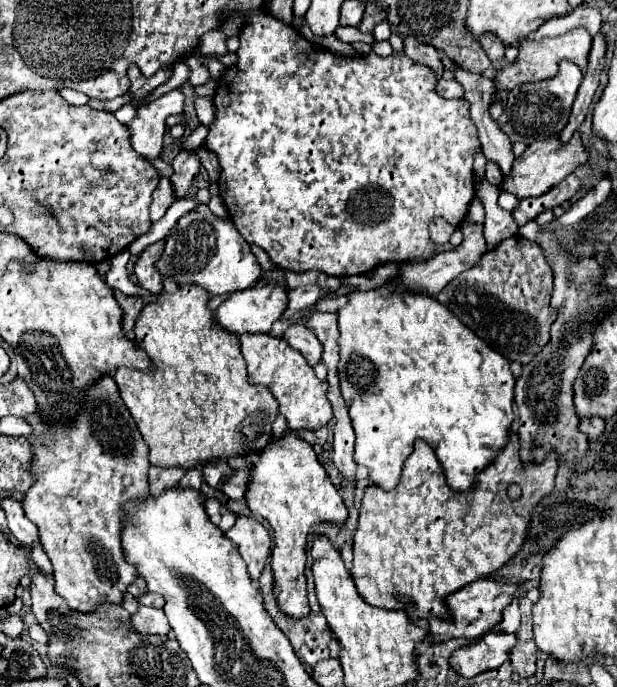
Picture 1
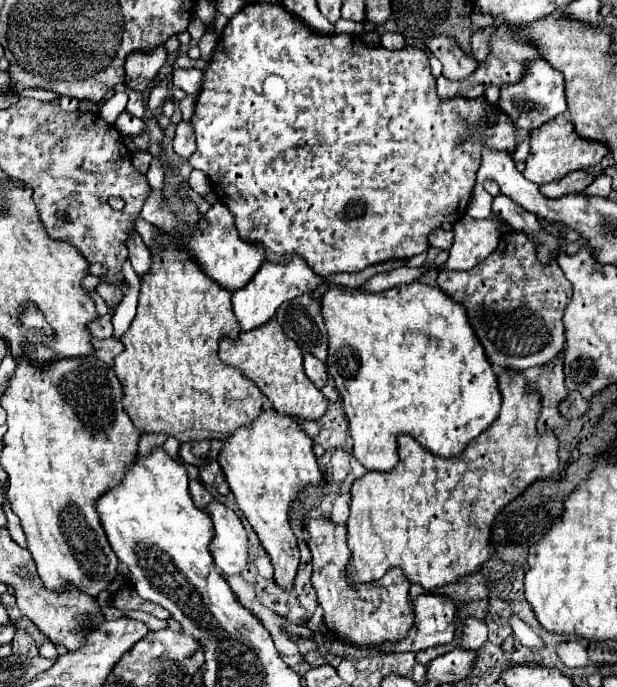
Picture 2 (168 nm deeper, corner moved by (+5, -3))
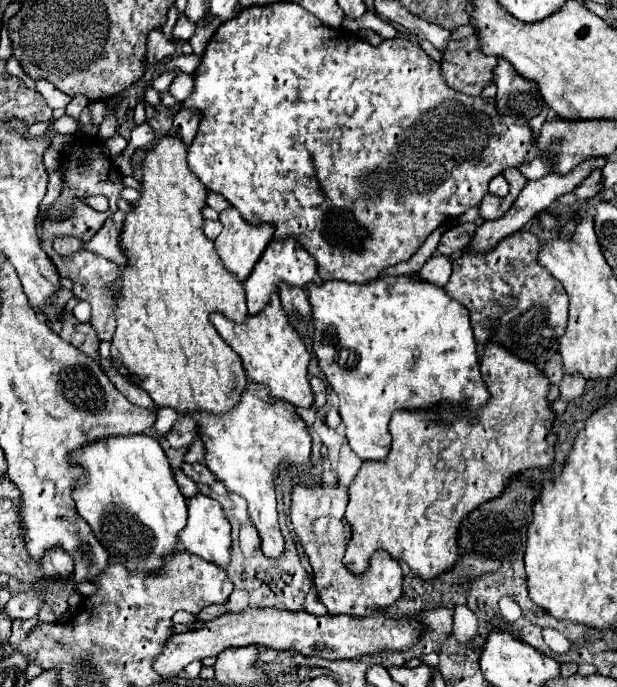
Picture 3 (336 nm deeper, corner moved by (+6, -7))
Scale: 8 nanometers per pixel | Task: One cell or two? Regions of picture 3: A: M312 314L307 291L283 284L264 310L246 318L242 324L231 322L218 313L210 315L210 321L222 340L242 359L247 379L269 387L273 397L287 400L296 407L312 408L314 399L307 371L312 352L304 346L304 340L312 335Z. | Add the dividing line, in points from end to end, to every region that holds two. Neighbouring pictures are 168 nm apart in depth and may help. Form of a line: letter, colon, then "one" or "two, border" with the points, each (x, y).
A: two, border (279, 294), (278, 299), (285, 313), (286, 321), (303, 341)

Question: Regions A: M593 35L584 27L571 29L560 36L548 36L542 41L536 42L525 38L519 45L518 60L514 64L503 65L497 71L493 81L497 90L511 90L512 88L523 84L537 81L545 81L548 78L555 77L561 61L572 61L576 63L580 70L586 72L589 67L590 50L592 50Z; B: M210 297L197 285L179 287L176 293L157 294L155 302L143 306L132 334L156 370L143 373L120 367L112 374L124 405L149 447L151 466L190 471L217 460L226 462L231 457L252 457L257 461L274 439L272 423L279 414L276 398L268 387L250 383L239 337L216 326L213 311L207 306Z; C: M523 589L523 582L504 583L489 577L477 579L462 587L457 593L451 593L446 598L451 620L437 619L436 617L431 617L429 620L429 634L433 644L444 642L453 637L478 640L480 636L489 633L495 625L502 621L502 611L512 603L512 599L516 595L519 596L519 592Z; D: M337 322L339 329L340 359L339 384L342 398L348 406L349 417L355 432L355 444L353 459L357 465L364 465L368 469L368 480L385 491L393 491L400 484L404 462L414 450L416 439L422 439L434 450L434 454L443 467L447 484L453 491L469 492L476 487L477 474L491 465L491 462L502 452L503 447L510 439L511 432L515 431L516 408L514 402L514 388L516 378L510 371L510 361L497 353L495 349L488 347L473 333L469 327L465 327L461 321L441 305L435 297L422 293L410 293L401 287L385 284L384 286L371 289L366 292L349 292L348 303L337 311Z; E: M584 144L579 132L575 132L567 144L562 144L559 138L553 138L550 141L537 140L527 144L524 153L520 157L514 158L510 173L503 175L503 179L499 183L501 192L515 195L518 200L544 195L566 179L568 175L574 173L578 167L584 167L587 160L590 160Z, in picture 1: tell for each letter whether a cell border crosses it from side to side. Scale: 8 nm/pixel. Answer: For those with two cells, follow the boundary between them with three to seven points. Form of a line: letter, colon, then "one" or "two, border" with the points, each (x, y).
A: one
B: one
C: one
D: one
E: one

